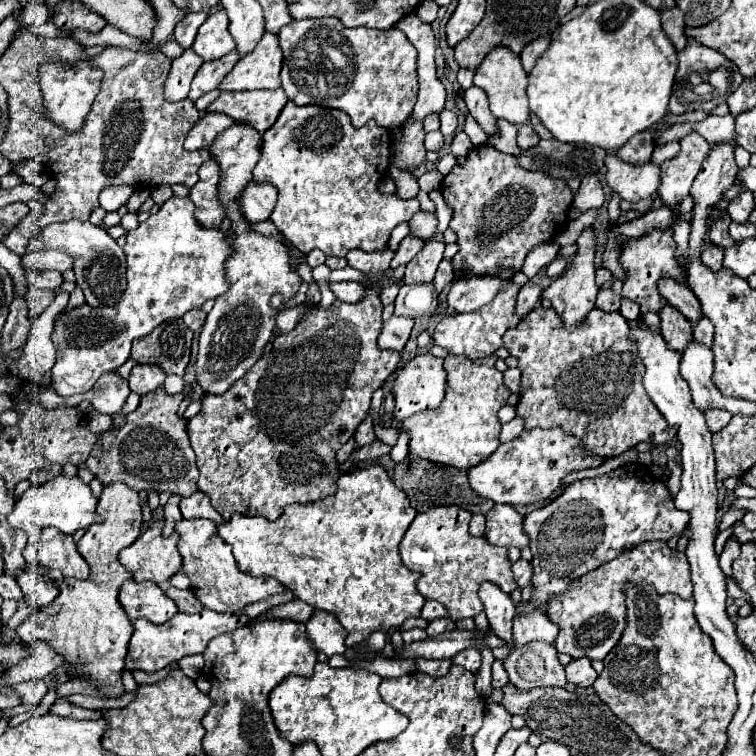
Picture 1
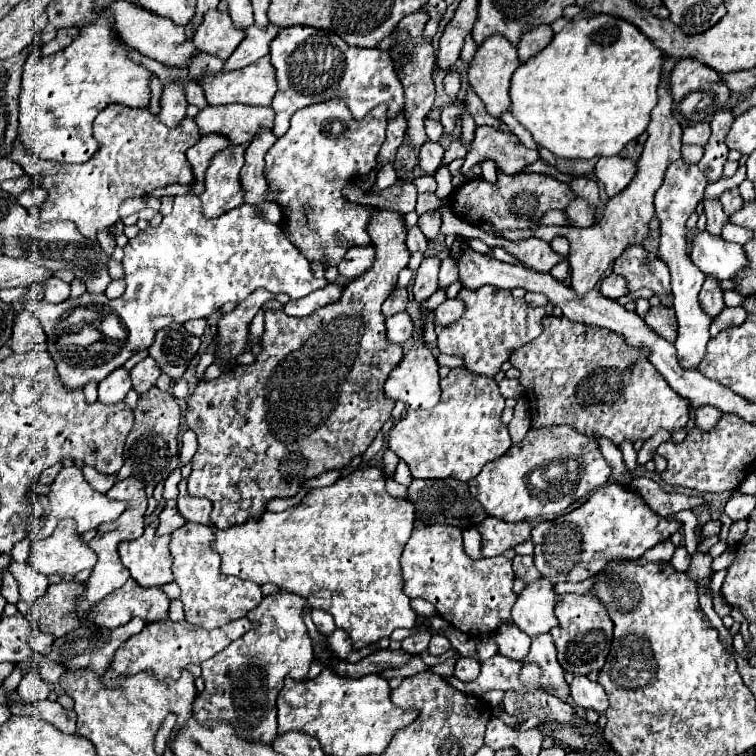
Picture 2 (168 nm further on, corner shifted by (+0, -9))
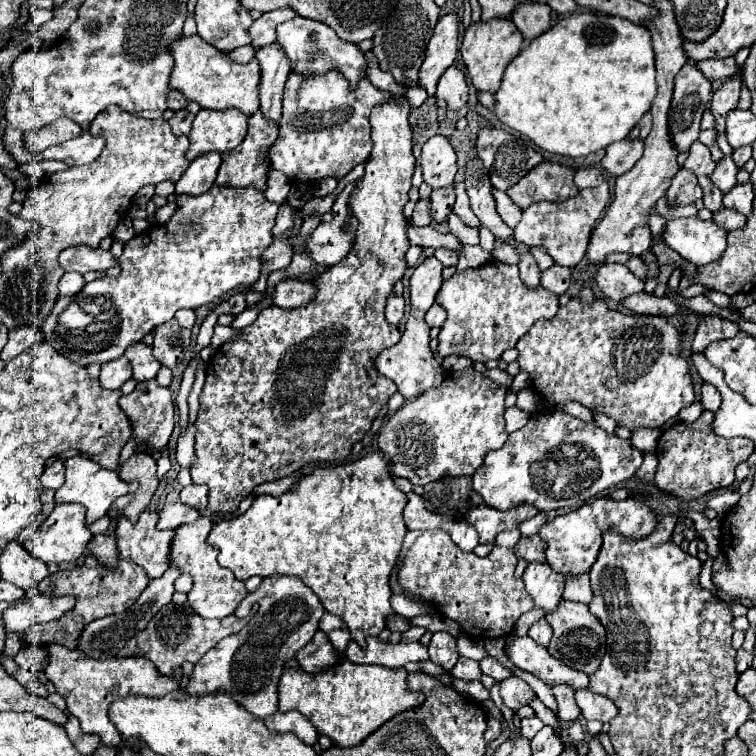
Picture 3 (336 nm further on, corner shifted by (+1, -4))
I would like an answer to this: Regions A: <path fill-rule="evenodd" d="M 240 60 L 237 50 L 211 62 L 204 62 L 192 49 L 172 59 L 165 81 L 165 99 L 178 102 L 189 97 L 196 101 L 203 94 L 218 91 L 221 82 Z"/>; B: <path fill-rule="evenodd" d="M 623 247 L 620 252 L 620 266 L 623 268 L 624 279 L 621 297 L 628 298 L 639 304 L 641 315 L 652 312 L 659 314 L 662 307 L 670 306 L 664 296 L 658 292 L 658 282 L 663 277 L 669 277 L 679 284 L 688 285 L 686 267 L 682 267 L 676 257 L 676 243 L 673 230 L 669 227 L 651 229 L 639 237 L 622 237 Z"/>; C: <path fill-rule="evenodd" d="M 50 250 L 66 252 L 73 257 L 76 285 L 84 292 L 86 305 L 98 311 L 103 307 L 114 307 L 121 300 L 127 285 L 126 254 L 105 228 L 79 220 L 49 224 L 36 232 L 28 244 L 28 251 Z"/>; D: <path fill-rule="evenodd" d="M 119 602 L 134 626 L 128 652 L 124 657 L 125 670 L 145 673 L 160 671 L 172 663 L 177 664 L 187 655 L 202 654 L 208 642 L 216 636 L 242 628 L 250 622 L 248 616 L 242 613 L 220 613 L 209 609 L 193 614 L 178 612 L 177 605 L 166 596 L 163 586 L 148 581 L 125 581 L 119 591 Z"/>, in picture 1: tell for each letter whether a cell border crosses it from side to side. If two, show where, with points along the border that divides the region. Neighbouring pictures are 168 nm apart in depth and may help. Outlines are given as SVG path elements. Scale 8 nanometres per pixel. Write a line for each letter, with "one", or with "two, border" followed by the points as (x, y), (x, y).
A: two, border (204, 62), (191, 80), (188, 96)
B: one
C: one
D: two, border (178, 612), (160, 623), (154, 623), (144, 617), (139, 617), (133, 621)

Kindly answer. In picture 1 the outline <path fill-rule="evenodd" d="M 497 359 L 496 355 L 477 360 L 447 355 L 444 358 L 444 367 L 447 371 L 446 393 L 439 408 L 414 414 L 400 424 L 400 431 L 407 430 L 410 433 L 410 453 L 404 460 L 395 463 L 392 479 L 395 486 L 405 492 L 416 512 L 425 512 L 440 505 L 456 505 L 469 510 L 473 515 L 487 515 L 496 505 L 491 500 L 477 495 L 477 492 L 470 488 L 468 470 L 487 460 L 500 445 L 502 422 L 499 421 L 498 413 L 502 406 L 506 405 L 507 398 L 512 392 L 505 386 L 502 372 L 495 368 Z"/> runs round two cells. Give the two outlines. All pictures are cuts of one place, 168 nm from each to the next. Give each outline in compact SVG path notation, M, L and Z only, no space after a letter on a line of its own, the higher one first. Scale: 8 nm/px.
M447 355L444 358L444 367L445 371L447 371L447 385L446 385L446 393L445 399L441 402L439 408L436 409L428 409L426 411L422 411L420 413L414 414L407 418L407 420L403 421L400 424L400 431L407 430L410 433L410 441L409 441L409 452L410 454L414 454L416 456L421 456L421 459L431 460L433 463L444 464L445 466L459 468L461 470L468 471L470 468L477 466L477 464L481 464L484 460L487 460L489 456L493 455L493 452L497 451L499 448L500 440L499 435L501 433L502 422L499 421L498 413L502 406L505 406L507 403L507 398L511 396L512 392L505 386L503 380L503 374L497 368L495 368L495 363L497 360L496 355L490 355L485 358L477 359L477 360L469 360L465 359L464 356L453 356Z
M408 454L404 460L395 463L392 474L393 483L409 498L411 507L418 513L428 511L431 507L440 505L456 505L474 514L487 515L496 505L491 500L477 495L470 488L468 471L459 468L433 463L431 460L421 459L421 456Z

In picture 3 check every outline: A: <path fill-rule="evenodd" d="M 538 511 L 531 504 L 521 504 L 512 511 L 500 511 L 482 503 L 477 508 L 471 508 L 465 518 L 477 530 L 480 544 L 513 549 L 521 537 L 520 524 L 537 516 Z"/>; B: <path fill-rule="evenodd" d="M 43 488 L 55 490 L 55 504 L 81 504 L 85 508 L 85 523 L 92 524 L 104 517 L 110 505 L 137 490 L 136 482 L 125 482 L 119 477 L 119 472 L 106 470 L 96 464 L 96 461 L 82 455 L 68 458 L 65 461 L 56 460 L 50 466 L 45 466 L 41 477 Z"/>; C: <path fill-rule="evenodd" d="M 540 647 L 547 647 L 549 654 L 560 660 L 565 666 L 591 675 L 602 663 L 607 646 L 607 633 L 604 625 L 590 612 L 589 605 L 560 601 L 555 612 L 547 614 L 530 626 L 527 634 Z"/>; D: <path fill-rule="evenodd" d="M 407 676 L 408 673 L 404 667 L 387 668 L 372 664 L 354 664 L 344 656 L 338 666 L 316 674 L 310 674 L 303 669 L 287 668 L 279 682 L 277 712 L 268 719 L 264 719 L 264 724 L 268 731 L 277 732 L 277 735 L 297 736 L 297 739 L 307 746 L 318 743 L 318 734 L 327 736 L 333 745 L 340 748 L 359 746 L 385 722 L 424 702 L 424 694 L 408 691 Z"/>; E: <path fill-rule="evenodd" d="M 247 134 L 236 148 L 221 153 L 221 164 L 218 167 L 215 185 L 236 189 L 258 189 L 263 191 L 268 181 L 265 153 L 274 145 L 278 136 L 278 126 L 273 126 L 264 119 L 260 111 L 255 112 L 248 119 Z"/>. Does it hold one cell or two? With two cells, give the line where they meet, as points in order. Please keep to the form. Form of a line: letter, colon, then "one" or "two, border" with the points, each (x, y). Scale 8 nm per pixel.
A: two, border (518, 528), (504, 529), (495, 538), (494, 543)
B: two, border (64, 461), (64, 480), (57, 491)
C: two, border (545, 616), (547, 623), (552, 628), (551, 638), (547, 647)
D: two, border (277, 711), (298, 711), (318, 733)
E: one

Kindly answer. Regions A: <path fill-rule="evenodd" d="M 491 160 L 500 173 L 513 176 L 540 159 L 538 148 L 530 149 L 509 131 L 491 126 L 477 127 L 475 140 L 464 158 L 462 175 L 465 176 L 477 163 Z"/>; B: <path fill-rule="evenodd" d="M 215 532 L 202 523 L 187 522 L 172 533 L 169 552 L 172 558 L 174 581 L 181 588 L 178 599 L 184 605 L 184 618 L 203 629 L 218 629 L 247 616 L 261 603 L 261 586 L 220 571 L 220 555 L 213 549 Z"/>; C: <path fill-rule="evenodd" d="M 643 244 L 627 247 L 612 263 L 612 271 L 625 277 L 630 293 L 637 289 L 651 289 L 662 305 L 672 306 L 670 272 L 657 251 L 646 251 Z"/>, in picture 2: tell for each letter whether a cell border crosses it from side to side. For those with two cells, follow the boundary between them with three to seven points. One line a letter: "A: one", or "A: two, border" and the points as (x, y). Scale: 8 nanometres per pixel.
A: one
B: one
C: one

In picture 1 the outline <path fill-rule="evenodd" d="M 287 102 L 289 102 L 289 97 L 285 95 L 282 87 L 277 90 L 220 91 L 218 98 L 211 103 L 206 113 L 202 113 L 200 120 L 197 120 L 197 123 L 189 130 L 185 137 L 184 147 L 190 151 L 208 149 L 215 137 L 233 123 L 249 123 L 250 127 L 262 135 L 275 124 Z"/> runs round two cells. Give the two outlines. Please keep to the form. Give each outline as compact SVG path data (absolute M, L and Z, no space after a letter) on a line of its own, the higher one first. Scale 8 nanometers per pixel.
M282 87L277 90L220 91L206 112L220 112L234 123L249 123L262 135L277 121L289 97Z
M220 112L202 113L200 120L197 120L185 137L184 147L190 151L208 149L215 137L233 123L234 120L230 119L230 116Z

